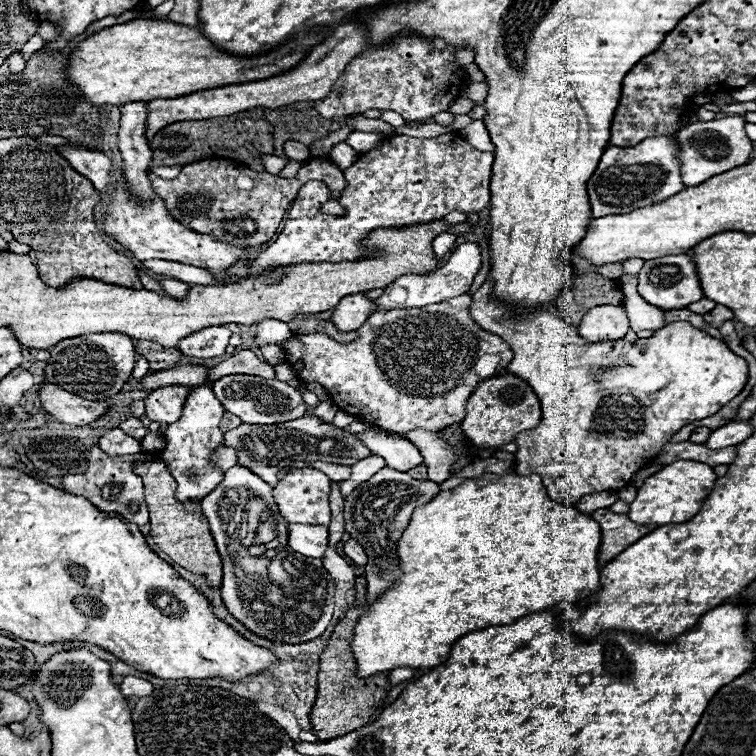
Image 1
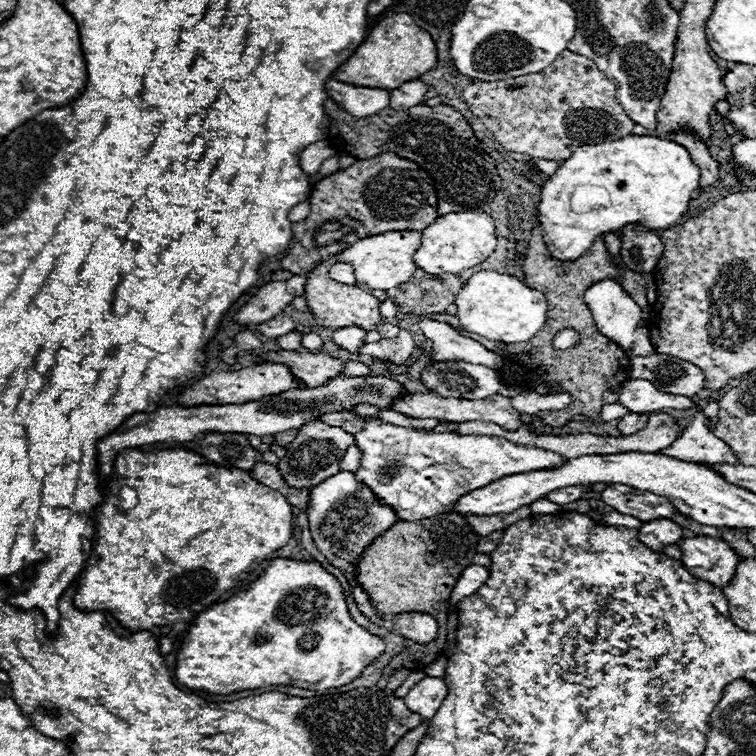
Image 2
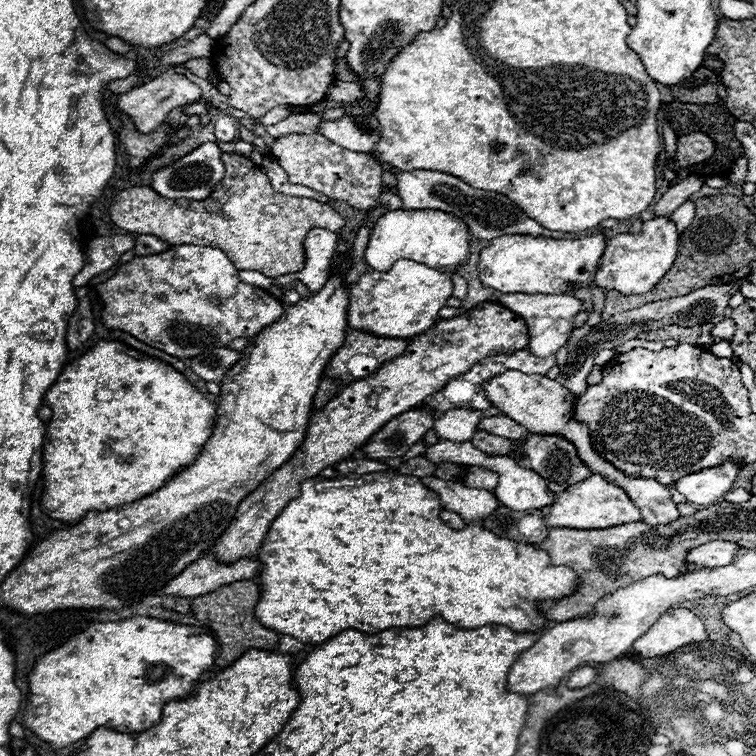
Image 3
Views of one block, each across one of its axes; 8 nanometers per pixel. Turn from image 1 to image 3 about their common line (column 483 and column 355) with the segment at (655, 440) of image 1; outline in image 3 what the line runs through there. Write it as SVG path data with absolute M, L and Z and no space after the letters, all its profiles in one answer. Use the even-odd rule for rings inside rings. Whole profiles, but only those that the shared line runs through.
M398 260L388 272L368 272L360 276L360 280L350 288L348 326L362 328L366 332L374 332L378 336L388 336L388 338L410 338L414 334L428 330L434 324L438 310L452 296L452 290L454 284L448 274L442 274L434 268L426 268L424 264L416 264L412 260Z

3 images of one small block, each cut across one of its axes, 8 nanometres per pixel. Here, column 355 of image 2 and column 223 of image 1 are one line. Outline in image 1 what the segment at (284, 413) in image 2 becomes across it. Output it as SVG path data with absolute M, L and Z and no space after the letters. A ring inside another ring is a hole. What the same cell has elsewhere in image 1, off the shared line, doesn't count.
M232 374L216 380L212 388L216 398L224 404L226 412L238 416L244 424L280 424L302 418L306 414L306 404L302 400L300 390L280 380L266 380L248 374Z

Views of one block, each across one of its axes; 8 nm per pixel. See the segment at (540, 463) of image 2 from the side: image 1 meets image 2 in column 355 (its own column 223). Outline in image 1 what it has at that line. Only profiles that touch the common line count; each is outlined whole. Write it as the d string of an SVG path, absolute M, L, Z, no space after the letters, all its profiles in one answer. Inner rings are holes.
M196 386L190 390L184 408L182 418L164 432L166 448L160 452L160 456L166 460L166 466L174 480L178 482L176 498L178 500L202 500L216 484L220 484L220 476L224 476L220 470L210 466L210 452L222 444L222 432L218 430L220 420L224 414L224 406L218 402L212 388L208 386Z

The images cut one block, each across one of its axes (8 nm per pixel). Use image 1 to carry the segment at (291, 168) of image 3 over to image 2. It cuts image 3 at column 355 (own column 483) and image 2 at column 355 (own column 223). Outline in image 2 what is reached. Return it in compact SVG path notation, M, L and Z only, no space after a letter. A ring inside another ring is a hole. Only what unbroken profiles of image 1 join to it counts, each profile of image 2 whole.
M338 262L338 264L334 264L334 266L330 268L330 276L332 276L332 280L342 282L342 284L356 284L356 278L354 278L354 270L352 270L352 266L342 264L342 262Z

